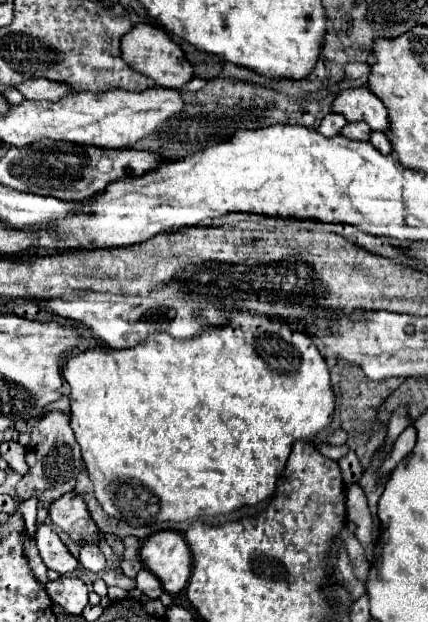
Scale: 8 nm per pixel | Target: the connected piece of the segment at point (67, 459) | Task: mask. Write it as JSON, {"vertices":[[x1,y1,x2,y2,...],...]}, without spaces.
{"vertices":[[48,412,42,420,38,420,38,424,32,428,32,440,26,446,26,464,30,470,16,486,16,492,22,500,38,498,42,504,52,504,62,494,74,490,76,476,82,472,84,462,80,456,80,446,70,428,68,414]]}

